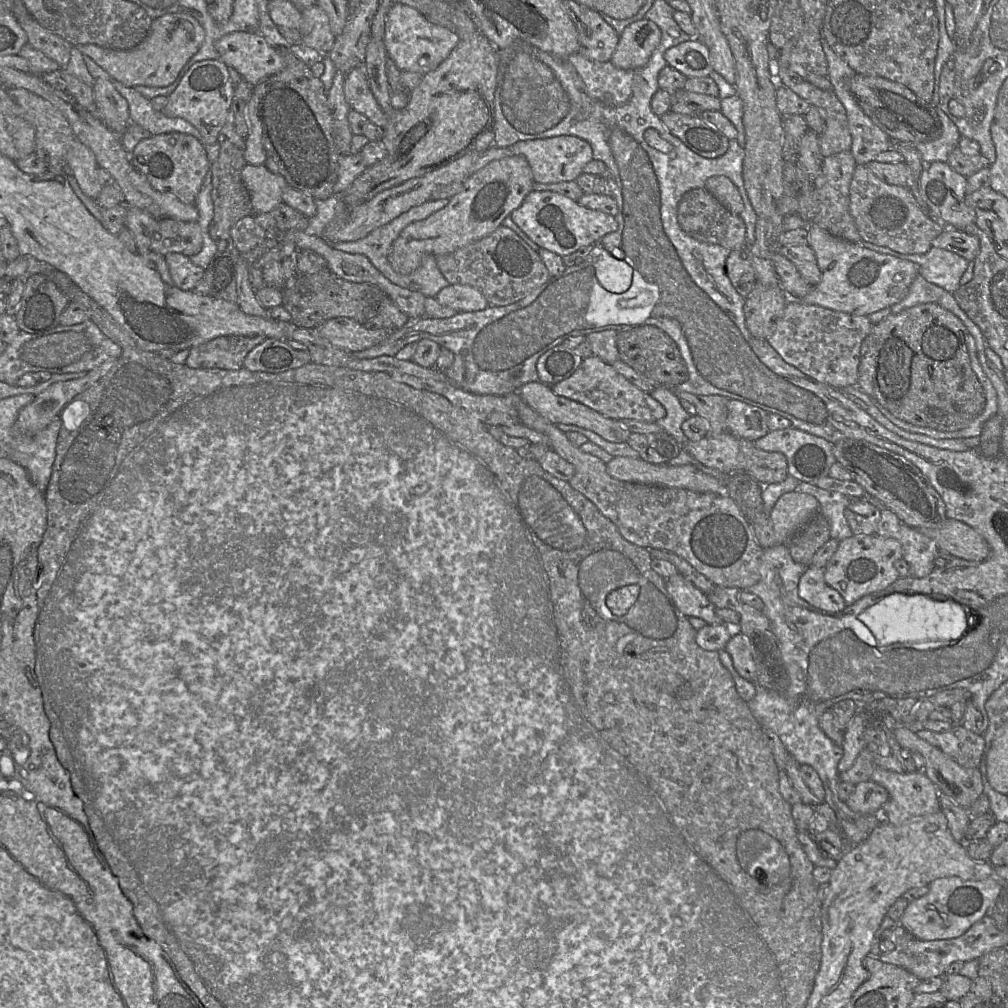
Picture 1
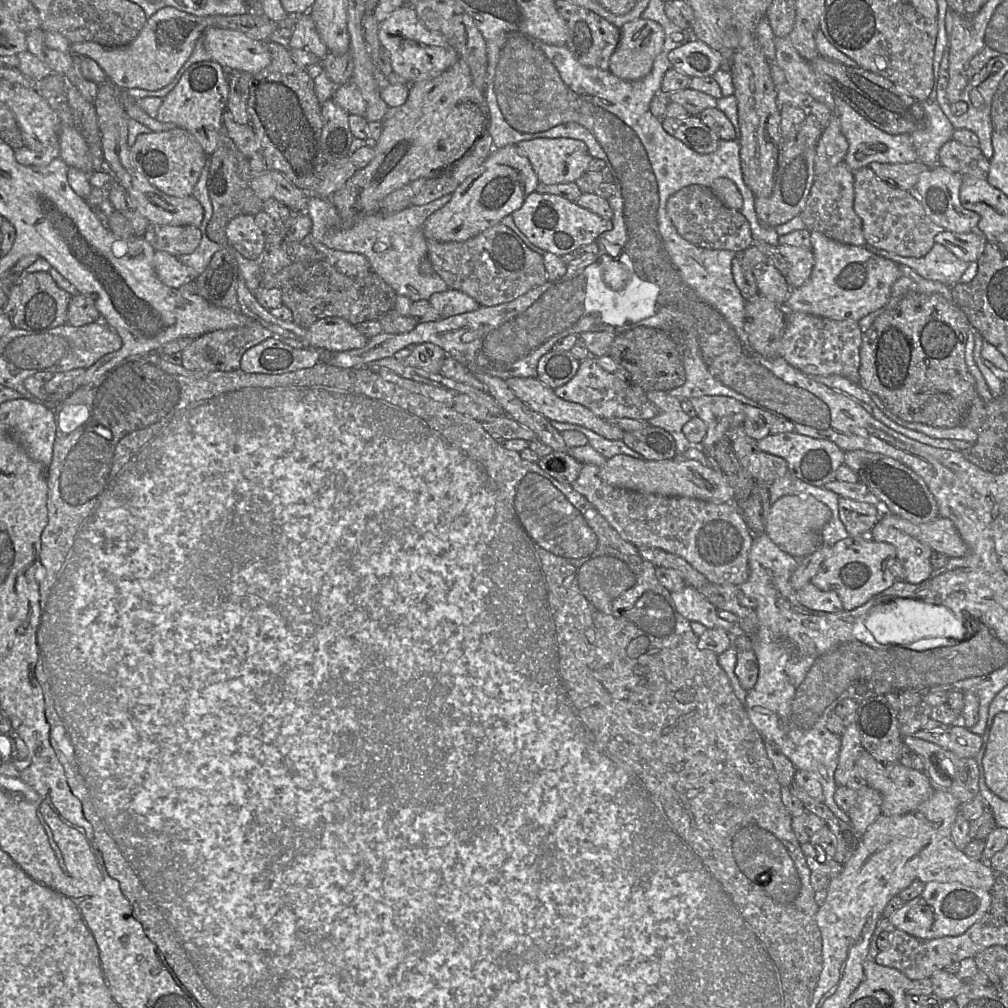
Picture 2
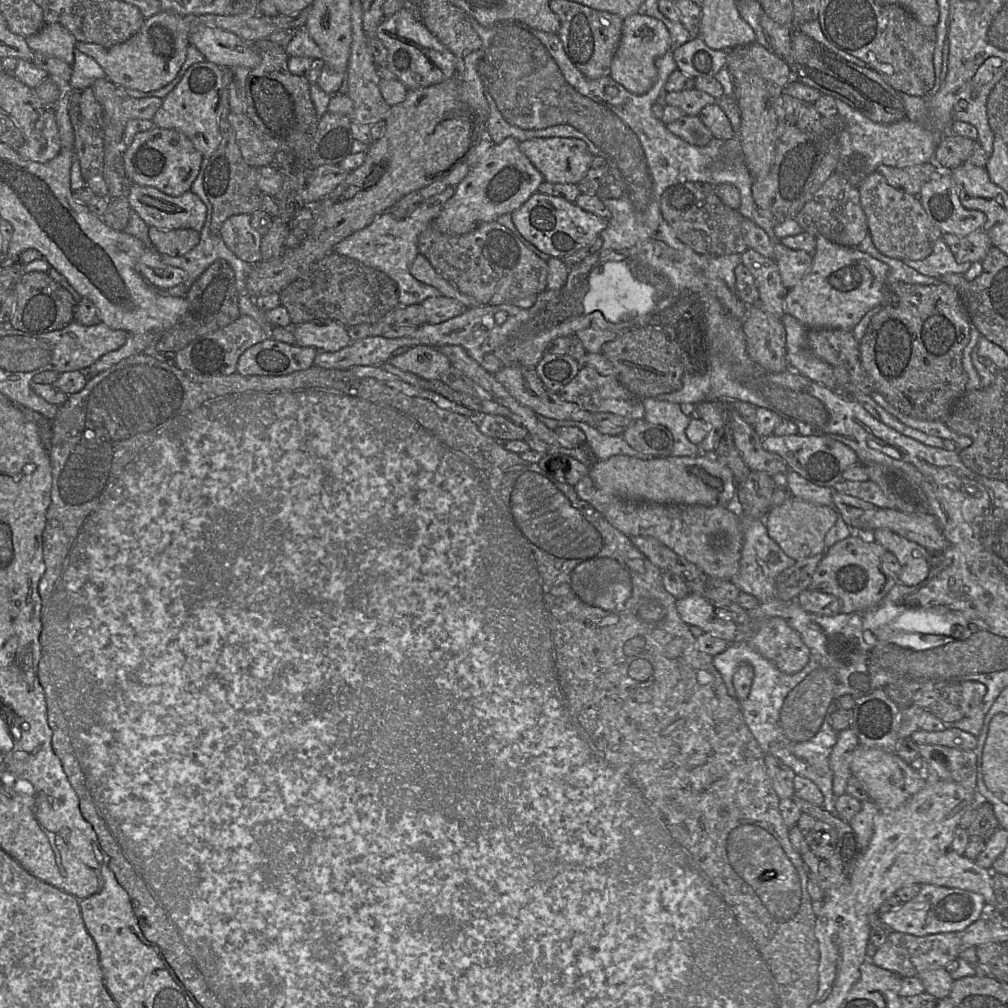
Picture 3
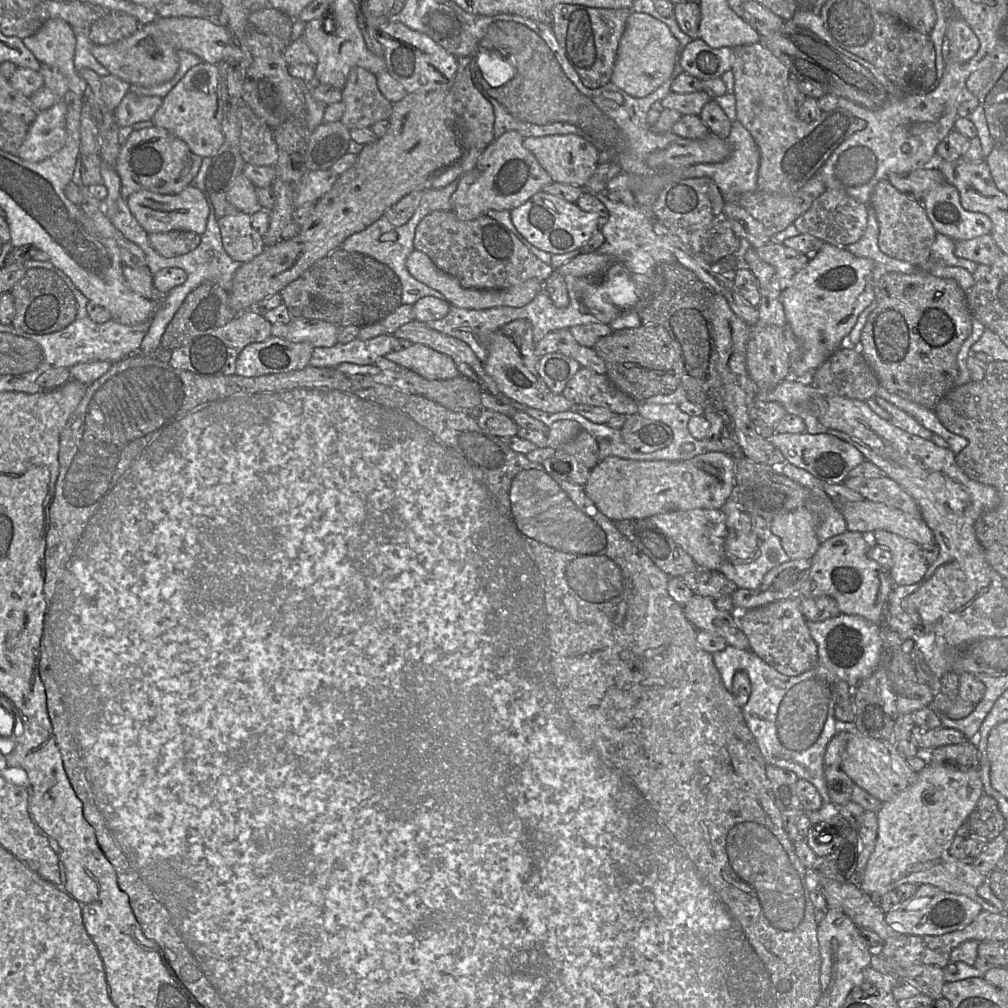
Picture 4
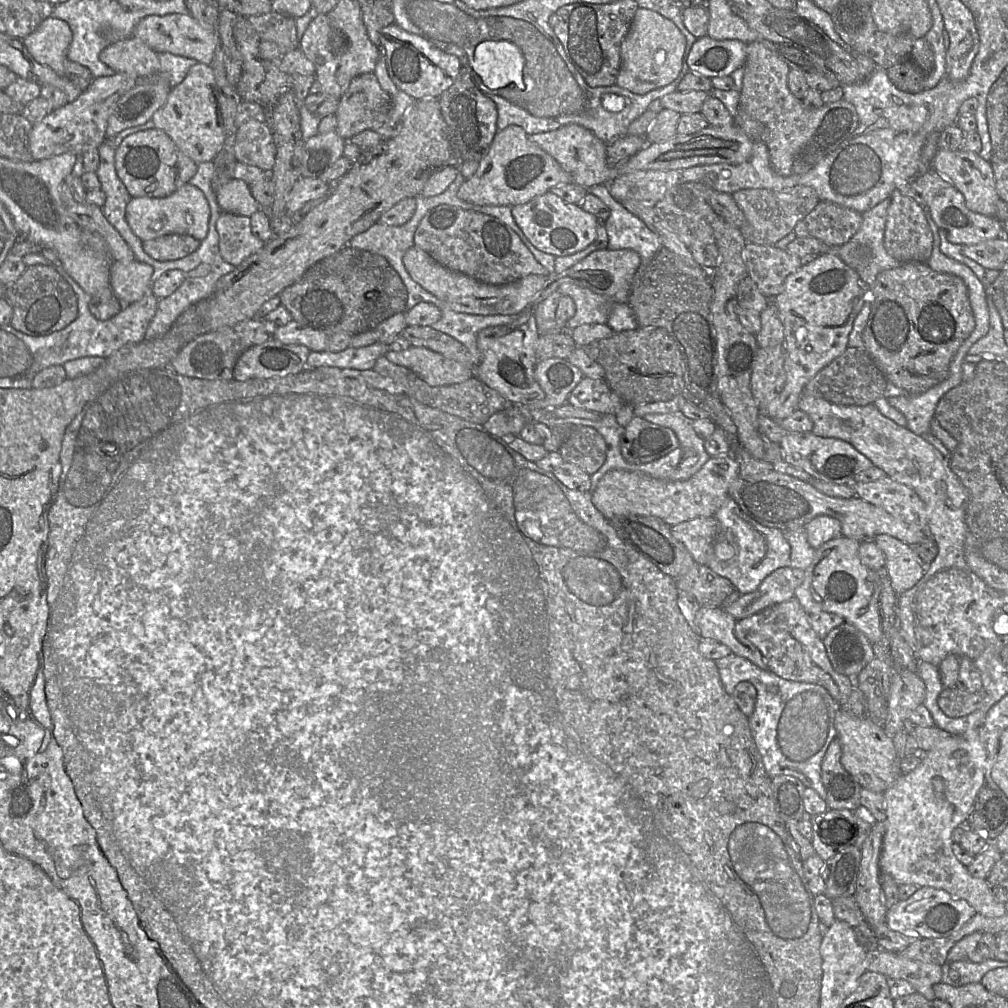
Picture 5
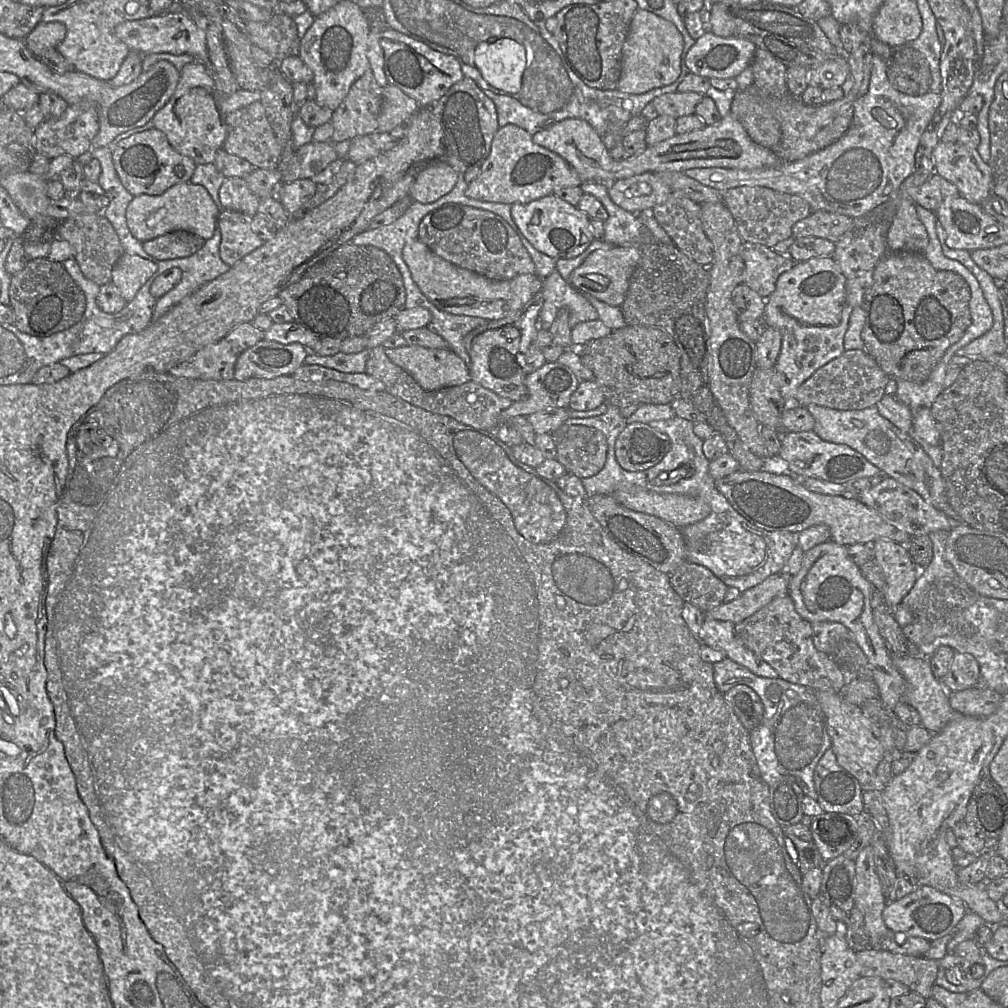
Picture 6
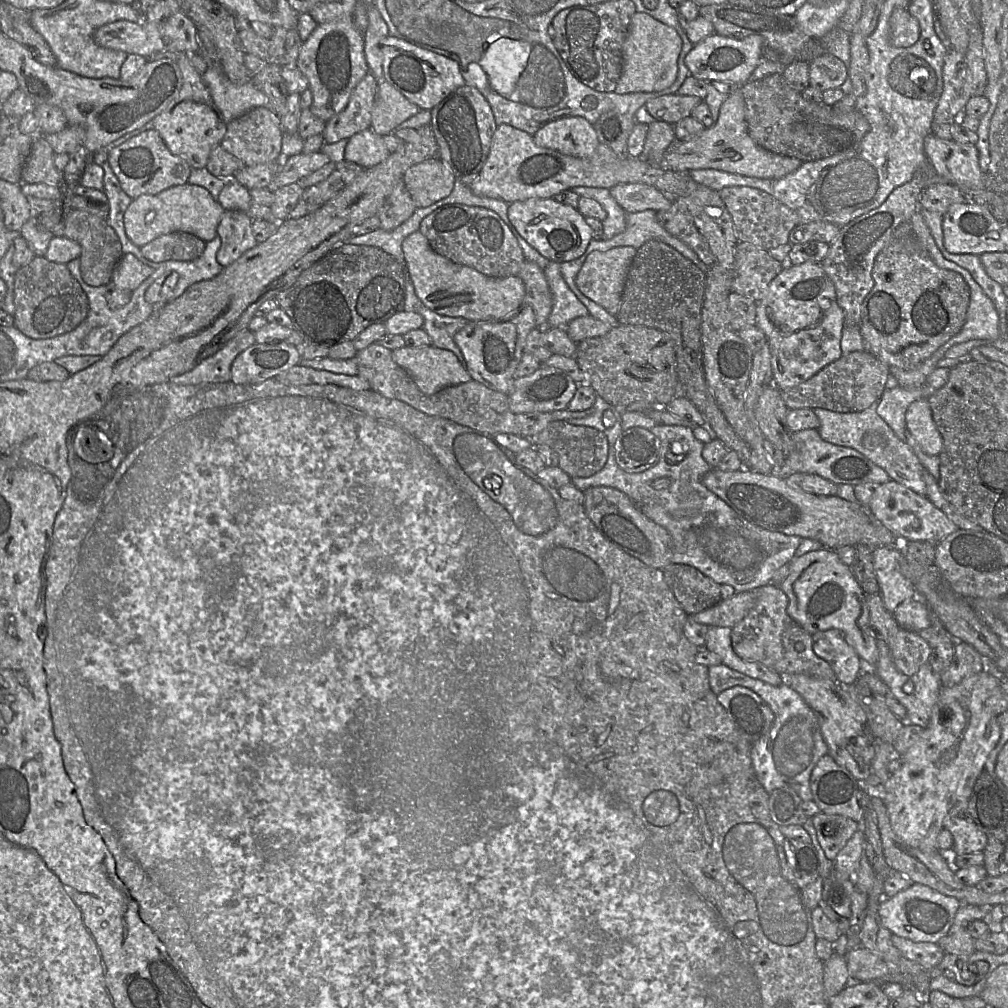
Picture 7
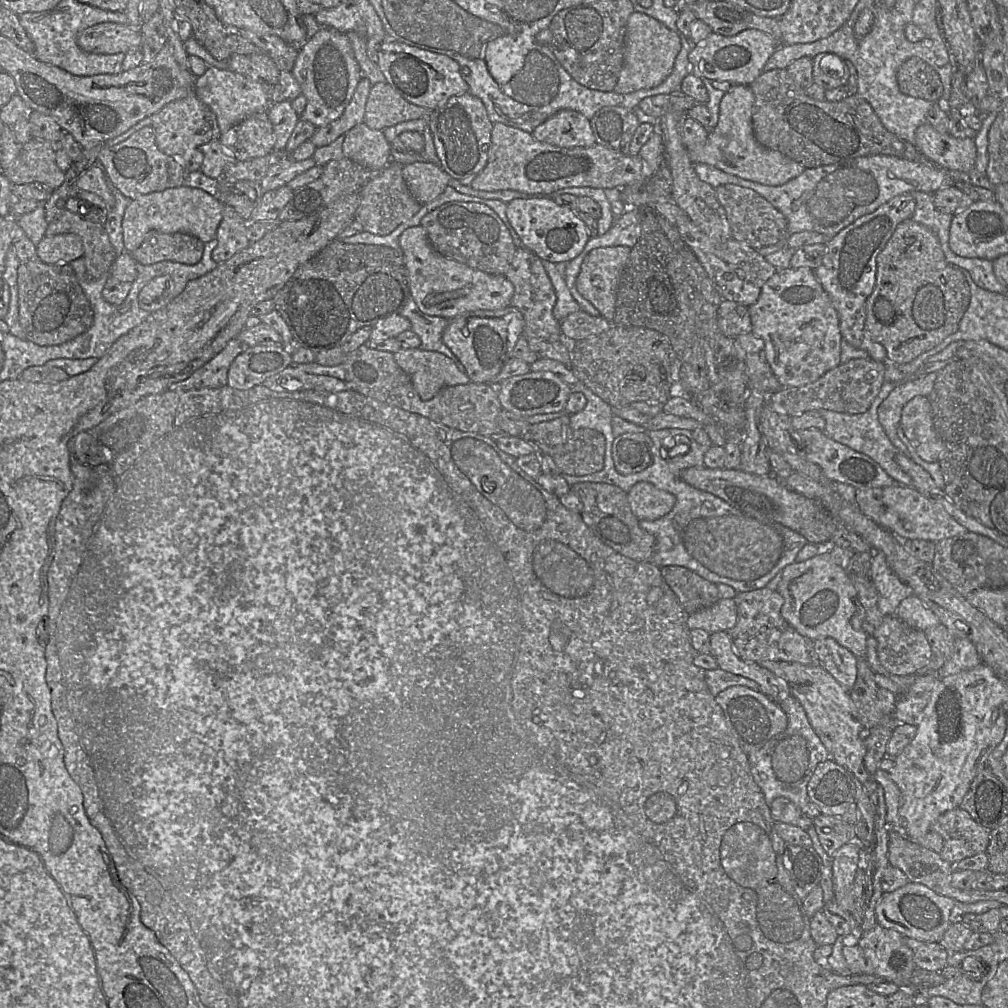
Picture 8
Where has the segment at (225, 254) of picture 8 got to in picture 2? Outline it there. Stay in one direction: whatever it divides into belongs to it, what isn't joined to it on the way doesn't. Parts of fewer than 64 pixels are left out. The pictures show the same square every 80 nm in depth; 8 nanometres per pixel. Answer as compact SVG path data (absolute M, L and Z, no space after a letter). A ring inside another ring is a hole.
M239 215L226 227L229 245L245 258L259 261L265 249L266 234L255 224L253 215Z

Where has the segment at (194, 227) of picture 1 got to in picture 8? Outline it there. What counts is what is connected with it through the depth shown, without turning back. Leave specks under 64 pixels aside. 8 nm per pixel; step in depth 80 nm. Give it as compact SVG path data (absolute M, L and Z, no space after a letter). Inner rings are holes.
M151 231L131 256L143 265L161 261L194 265L202 259L204 246L205 243L191 234Z

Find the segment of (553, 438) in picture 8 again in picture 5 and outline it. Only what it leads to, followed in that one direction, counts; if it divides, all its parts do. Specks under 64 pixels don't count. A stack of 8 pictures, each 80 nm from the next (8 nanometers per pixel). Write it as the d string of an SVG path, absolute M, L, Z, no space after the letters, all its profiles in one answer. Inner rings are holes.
M574 426L558 451L564 461L573 463L593 475L606 460L607 444L594 428Z

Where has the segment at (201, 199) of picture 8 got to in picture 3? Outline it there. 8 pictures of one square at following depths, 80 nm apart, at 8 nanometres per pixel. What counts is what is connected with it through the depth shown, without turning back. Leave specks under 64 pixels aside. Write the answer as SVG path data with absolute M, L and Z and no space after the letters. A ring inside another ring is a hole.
M132 184L128 191L131 209L148 225L163 230L194 229L200 232L204 226L207 208L191 190L180 196L170 196L150 186Z

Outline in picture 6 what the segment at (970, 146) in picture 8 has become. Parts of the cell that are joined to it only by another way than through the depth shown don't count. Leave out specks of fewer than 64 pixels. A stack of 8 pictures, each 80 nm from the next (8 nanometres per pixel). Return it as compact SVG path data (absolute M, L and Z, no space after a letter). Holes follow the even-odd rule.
M939 142L932 152L934 172L956 186L959 194L968 202L981 205L992 193L994 184L990 166L984 162L977 149L957 143Z

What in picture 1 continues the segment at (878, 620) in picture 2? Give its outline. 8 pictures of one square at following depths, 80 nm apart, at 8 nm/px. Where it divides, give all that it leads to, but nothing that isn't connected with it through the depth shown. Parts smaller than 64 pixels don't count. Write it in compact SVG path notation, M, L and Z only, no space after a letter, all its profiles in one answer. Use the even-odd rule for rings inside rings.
M903 594L890 595L859 614L858 619L862 621L873 633L878 646L887 646L903 642L956 640L961 638L967 631L967 610L963 606L955 602L933 601L927 596L921 594L912 596Z

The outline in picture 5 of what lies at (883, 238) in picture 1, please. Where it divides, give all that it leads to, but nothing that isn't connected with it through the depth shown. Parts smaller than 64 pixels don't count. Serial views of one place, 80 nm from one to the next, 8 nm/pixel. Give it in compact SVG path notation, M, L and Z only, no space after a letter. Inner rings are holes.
M895 190L890 196L884 232L884 247L887 253L900 261L927 263L933 247L933 234L926 217L926 209L916 201Z

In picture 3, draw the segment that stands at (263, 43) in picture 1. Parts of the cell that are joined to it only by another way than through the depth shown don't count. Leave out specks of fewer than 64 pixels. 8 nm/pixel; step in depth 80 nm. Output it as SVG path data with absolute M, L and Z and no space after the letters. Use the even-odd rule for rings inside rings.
M217 27L194 28L189 35L189 43L205 56L206 61L221 68L243 66L252 70L261 63L261 56L252 43Z

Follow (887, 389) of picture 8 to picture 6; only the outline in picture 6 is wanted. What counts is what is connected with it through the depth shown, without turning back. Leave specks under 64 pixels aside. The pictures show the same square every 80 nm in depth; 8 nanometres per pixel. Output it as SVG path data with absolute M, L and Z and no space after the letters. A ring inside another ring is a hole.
M815 404L806 407L815 420L814 431L822 440L837 444L845 444L862 454L870 463L878 467L886 476L917 492L927 503L939 511L943 511L944 504L948 503L945 485L940 468L936 467L922 446L908 433L902 432L889 420L882 417L877 406L862 410L836 410Z

